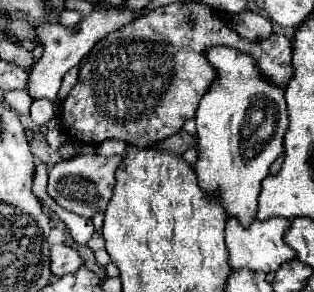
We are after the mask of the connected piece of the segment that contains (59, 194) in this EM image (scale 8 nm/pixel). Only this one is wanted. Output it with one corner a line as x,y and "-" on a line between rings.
73,156
69,160
61,160
49,172
49,194
51,198
65,208
67,212
91,218
97,212
105,212
107,204
113,196
115,188
115,170
123,162
123,156

